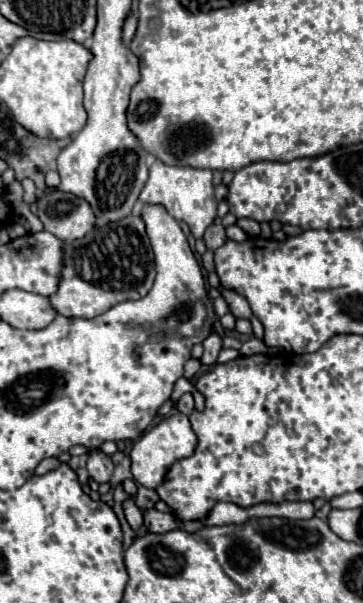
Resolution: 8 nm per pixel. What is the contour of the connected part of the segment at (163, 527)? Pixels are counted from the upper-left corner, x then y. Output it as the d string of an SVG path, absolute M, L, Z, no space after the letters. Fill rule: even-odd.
M145 509L143 511L143 525L149 533L155 533L155 535L161 535L161 533L167 533L171 529L181 527L181 523L177 523L171 513L161 513L157 509Z

